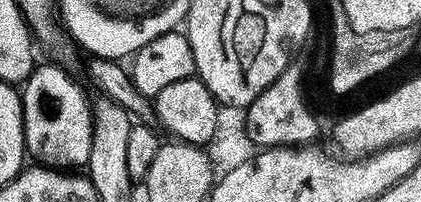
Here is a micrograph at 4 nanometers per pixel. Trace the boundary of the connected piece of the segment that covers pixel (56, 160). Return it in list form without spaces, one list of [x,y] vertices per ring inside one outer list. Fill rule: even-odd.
[[[38,65],[21,89],[21,95],[22,143],[26,153],[50,167],[82,167],[88,157],[92,122],[79,87],[62,70]]]

